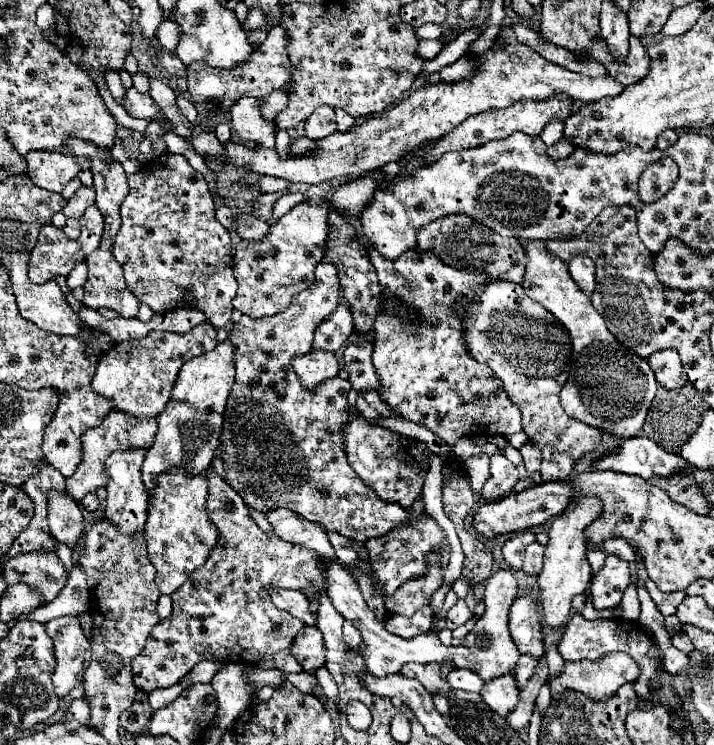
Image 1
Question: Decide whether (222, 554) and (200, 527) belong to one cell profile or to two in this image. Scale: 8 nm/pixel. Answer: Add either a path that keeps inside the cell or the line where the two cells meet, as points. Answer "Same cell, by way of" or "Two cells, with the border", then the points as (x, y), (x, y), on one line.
Two cells, with the border (198, 568), (207, 562), (212, 548), (215, 548), (216, 544), (220, 544), (219, 530), (211, 521), (209, 515), (207, 515), (207, 501)

